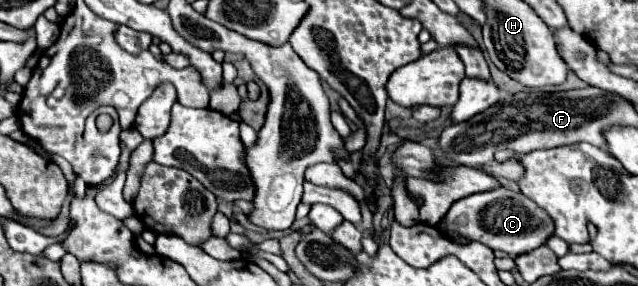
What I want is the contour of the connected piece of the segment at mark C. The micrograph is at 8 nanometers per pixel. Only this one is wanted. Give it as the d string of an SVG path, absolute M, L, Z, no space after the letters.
M504 186L454 202L446 214L446 222L438 226L444 232L458 232L470 240L478 240L492 250L504 250L512 258L546 244L546 240L554 236L554 222L550 216L546 216L546 212L542 212L534 200Z

